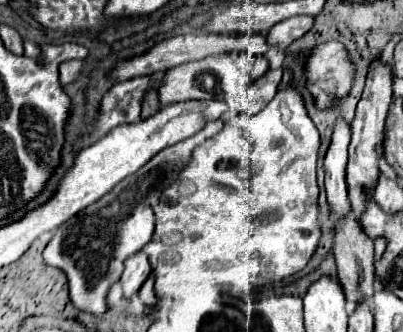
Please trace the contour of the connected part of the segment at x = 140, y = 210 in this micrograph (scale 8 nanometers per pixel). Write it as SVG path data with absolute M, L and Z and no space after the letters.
M222 119L212 121L194 137L162 149L142 169L138 169L138 173L122 179L110 193L82 209L78 215L74 215L52 233L52 239L46 245L42 257L46 265L56 267L66 275L74 307L92 311L96 315L102 315L106 311L106 293L108 287L120 277L122 261L134 251L142 249L154 233L152 207L158 203L158 197L162 197L166 185L178 179L178 173L184 169L186 161L190 161L194 147L216 135L222 127Z

